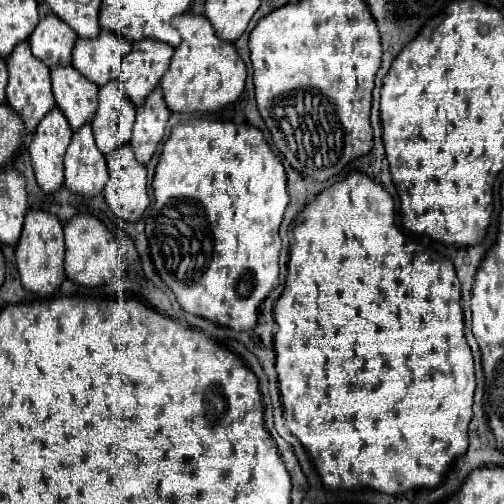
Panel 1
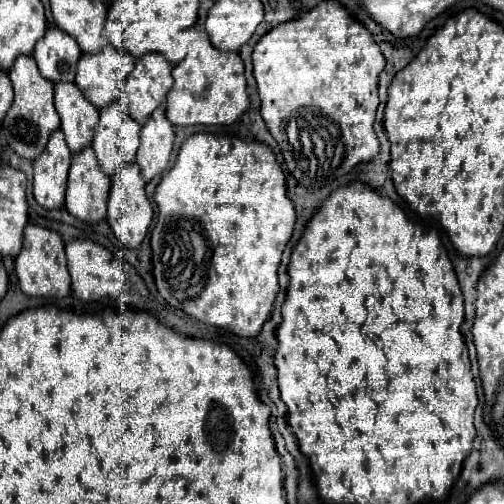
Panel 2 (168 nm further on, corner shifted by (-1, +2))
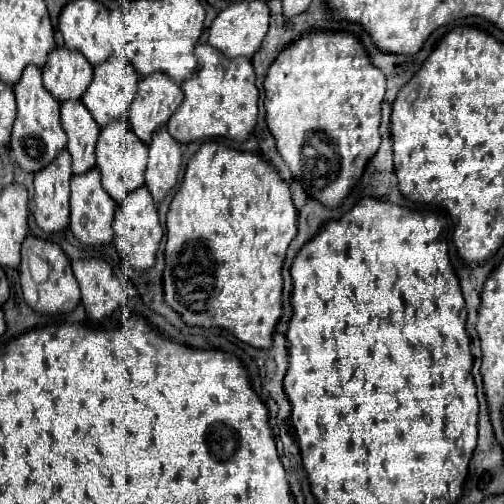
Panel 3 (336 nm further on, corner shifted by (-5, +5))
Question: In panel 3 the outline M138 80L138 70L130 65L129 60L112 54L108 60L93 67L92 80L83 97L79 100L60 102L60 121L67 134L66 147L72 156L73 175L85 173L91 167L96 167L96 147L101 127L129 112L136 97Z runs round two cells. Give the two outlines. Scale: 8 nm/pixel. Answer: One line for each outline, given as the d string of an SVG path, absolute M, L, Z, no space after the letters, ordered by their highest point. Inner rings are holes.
M112 54L108 60L93 67L92 80L80 100L91 112L99 127L106 126L129 112L131 103L136 97L138 80L140 80L138 70L130 65L129 60Z
M80 99L60 102L60 121L67 134L66 147L72 156L73 175L96 167L96 147L101 127L85 104Z

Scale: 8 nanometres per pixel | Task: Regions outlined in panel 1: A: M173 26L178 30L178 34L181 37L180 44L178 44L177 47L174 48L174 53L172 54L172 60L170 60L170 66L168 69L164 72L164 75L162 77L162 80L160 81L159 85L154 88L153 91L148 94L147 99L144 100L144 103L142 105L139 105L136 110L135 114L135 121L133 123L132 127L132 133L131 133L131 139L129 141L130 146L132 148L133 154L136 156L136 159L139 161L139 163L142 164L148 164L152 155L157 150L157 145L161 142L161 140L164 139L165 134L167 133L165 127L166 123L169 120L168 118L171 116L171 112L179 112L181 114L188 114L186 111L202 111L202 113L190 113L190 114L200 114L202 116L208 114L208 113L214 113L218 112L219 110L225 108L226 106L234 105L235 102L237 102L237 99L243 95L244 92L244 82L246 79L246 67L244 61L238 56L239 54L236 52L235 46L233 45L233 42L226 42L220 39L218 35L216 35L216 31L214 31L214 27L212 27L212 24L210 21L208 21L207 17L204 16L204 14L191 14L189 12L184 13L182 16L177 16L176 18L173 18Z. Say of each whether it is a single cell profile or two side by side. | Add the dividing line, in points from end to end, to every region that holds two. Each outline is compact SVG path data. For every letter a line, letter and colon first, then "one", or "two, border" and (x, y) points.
A: two, border (160, 84), (163, 101), (170, 112)

